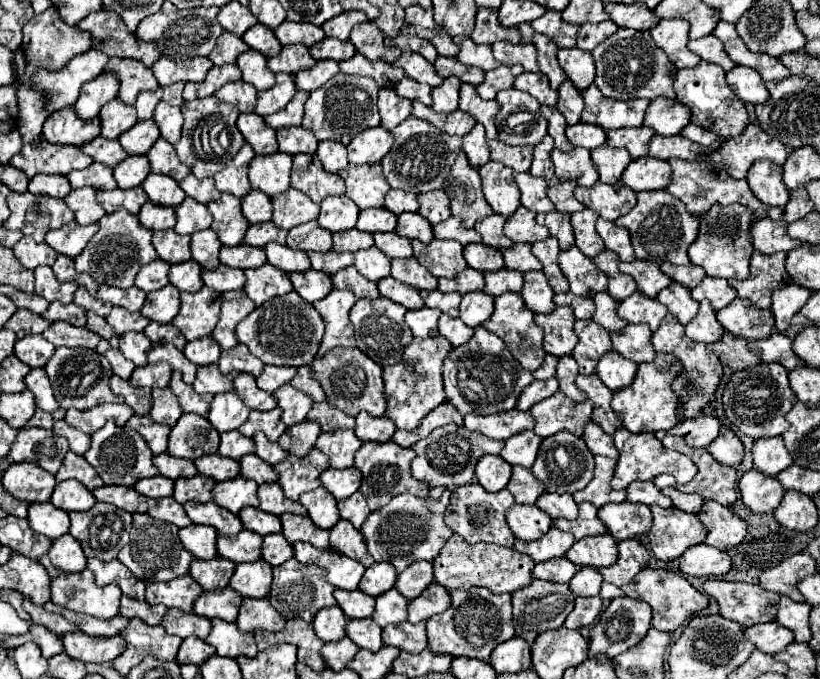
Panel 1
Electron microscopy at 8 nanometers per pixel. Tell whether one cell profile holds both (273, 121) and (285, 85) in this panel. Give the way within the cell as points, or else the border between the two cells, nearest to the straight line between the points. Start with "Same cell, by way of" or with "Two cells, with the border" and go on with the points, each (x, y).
Two cells, with the border (264, 118), (285, 108), (285, 105), (293, 99), (298, 90)

